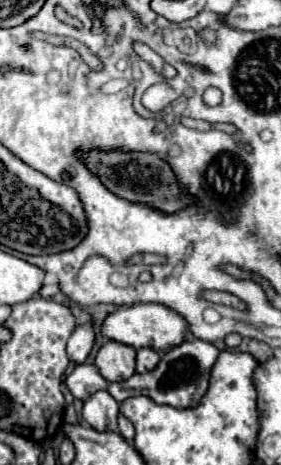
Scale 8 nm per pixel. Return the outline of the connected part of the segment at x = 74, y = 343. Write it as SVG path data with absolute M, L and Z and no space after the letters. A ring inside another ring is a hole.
M91 323L77 327L73 331L73 335L69 337L69 343L67 343L69 359L75 363L83 363L87 359L89 351L93 349L93 343L95 343L95 335L91 329Z

